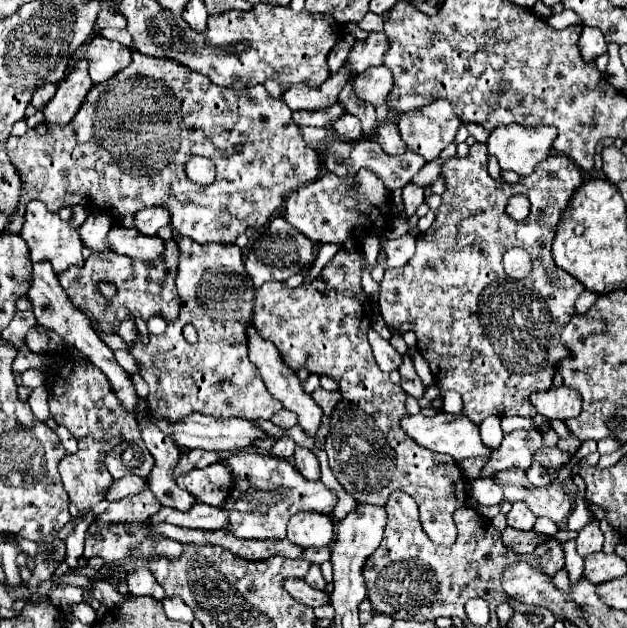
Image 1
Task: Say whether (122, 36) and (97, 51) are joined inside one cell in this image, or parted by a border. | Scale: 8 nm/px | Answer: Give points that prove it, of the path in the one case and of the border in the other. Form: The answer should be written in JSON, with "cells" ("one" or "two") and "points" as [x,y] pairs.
{"cells":"two","points":[[96,33],[108,41],[115,41],[120,43],[120,45],[131,48]]}

